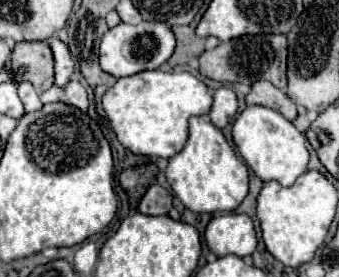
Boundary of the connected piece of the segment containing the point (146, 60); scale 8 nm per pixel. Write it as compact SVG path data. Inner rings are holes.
M141 21L139 25L129 25L129 23L119 23L117 27L109 29L105 37L101 39L101 69L113 77L131 77L141 71L153 71L167 63L167 59L175 51L175 35L171 31L169 23L159 23L159 21Z

